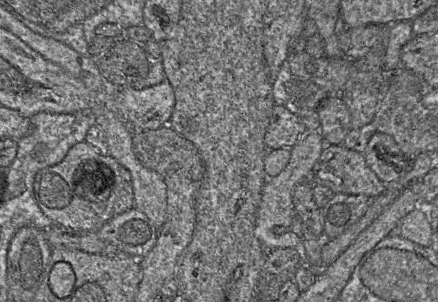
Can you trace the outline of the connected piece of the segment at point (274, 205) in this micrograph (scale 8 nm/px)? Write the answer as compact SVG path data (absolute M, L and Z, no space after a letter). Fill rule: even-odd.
M315 130L305 132L304 136L291 150L268 150L264 158L264 172L267 179L262 189L254 230L256 237L266 250L295 248L302 251L301 239L291 230L292 219L296 215L292 195L297 185L311 180L313 166L326 145L328 144L325 143L320 131ZM288 156L291 157L287 166L278 174L278 170L285 165Z

